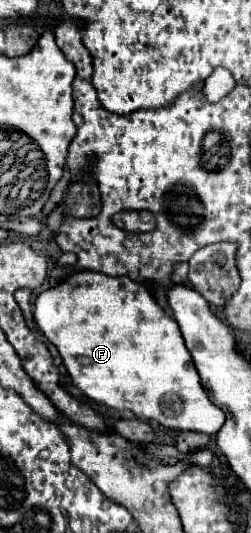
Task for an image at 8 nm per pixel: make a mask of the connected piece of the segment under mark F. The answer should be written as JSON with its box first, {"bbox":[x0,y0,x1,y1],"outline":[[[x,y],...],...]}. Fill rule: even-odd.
{"bbox":[34,272,224,434],"outline":[[[78,272],[64,278],[56,288],[38,294],[34,302],[34,320],[44,336],[58,348],[72,382],[94,402],[106,404],[118,412],[130,410],[142,420],[154,420],[164,428],[178,432],[216,434],[224,424],[224,414],[204,392],[192,356],[182,342],[180,328],[138,282],[126,276],[106,276]]]}

